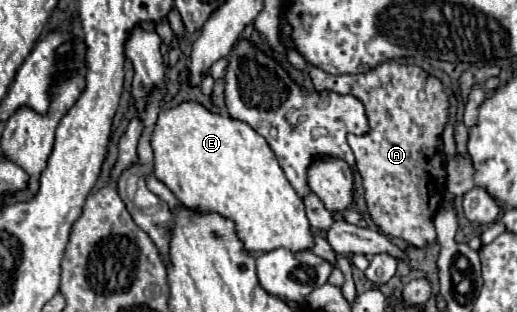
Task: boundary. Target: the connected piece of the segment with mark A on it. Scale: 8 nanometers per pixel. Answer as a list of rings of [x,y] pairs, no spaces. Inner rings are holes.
[[[387,61],[369,73],[359,75],[327,75],[325,71],[315,69],[315,91],[335,91],[339,95],[353,95],[365,107],[365,115],[369,119],[369,131],[359,137],[355,145],[355,167],[363,179],[365,203],[371,221],[381,229],[381,233],[389,237],[401,237],[415,247],[423,247],[437,239],[433,213],[441,205],[441,193],[437,189],[437,181],[445,181],[445,155],[443,155],[443,129],[447,123],[447,91],[441,79],[425,73],[417,65],[401,65],[397,61]]]

